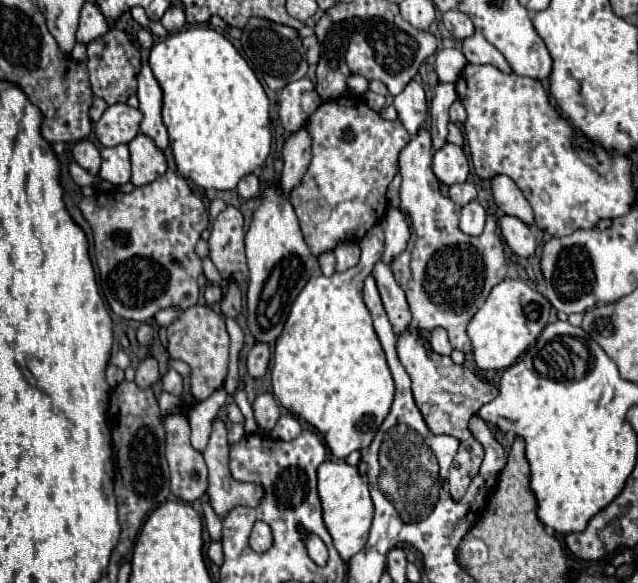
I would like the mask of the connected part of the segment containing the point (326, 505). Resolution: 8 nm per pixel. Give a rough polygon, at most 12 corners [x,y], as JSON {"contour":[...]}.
{"contour":[[355,466],[319,470],[323,520],[349,562],[367,542],[373,502]]}

